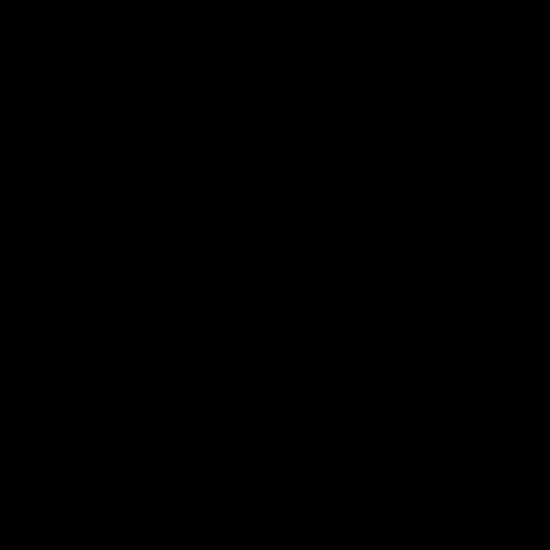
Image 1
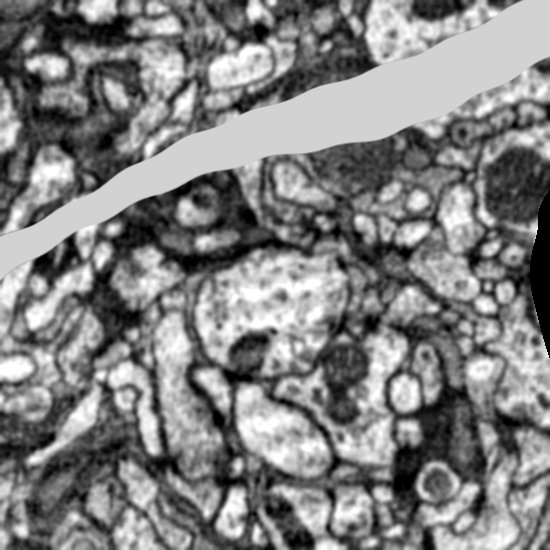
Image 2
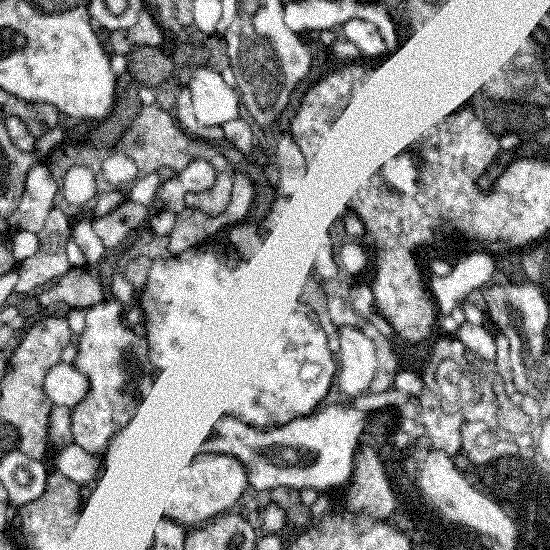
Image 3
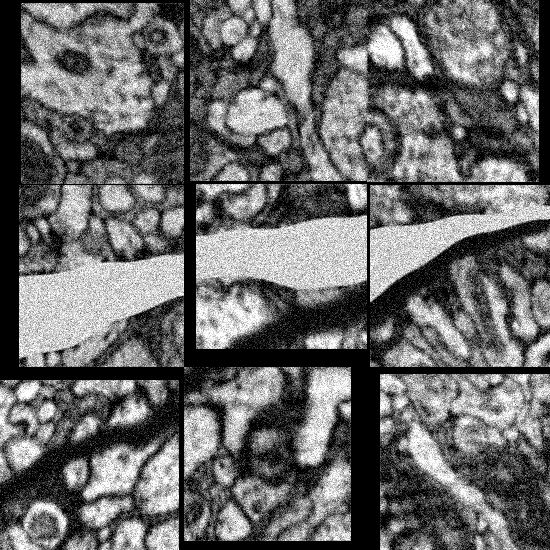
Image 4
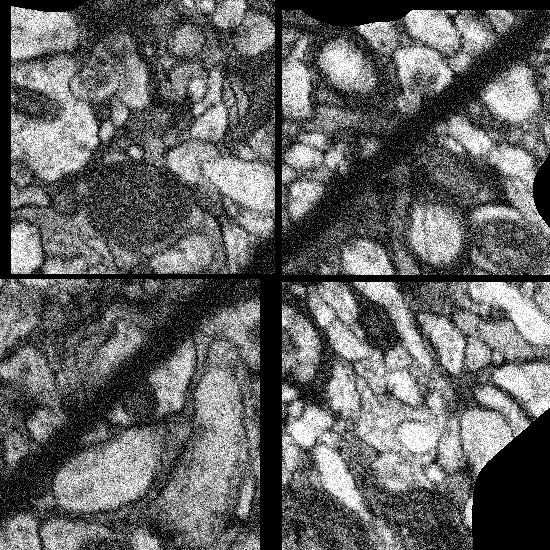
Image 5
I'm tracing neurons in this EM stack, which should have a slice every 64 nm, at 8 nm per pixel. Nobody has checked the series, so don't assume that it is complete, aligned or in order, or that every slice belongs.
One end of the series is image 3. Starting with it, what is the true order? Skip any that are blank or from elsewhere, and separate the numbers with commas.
3, 4, 2, 5

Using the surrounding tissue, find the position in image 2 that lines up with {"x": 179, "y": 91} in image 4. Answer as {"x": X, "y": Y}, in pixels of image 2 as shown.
{"x": 336, "y": 22}

